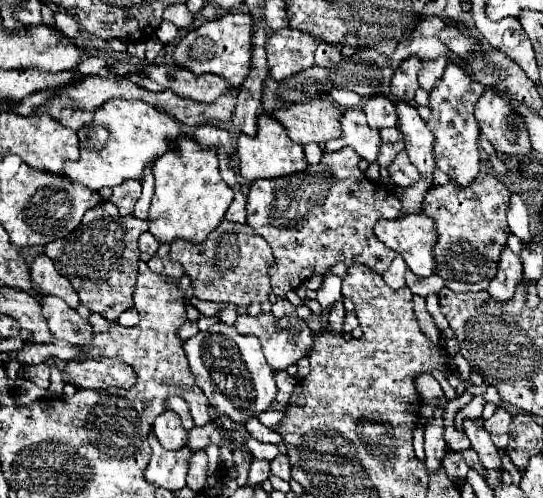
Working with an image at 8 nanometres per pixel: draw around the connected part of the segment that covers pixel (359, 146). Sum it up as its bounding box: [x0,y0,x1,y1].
[325,108,383,164]

